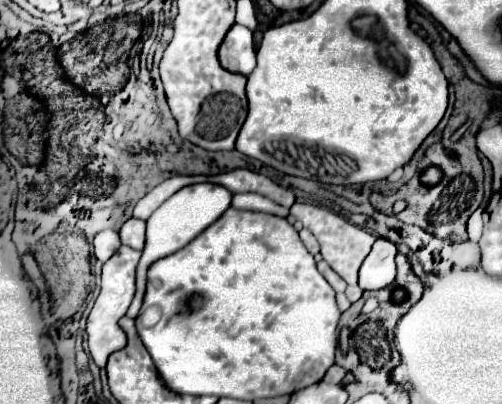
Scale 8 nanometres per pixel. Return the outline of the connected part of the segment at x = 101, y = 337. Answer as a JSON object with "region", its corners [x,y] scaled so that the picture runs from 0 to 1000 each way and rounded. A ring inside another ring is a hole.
{"region":[[[241,609],[201,663],[201,718],[197,718],[197,733],[185,752],[185,767],[173,787],[173,851],[177,851],[177,876],[185,886],[185,896],[193,901],[193,911],[209,911],[209,896],[217,886],[221,871],[229,866],[241,866],[249,851],[253,851],[253,837],[249,837],[249,822],[237,812],[233,792],[253,772],[257,752],[261,752],[261,738],[265,738],[265,723],[269,723],[269,658],[273,658],[273,644],[277,644],[277,629],[273,619],[261,619],[257,609]]]}

